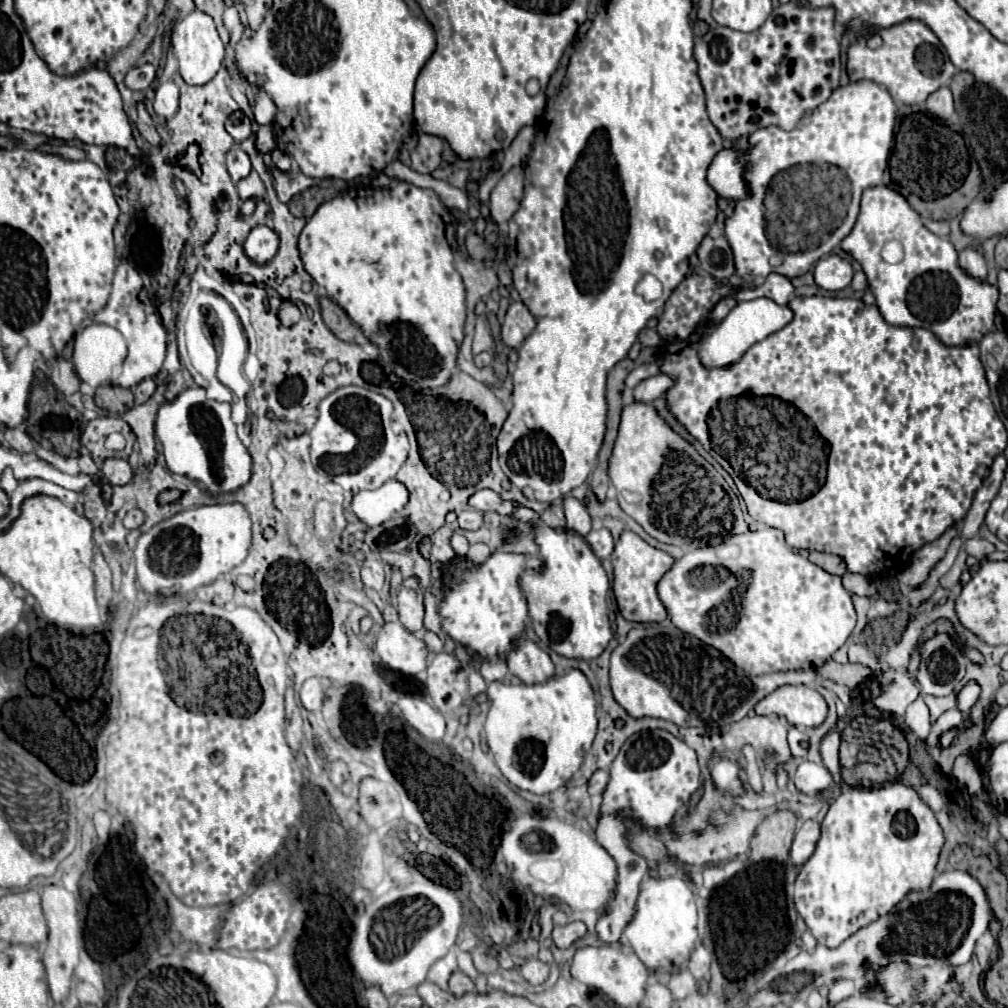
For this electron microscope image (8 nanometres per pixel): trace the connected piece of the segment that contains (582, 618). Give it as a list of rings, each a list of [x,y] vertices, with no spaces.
[[[538,523],[536,543],[540,547],[538,555],[546,561],[546,571],[540,575],[524,571],[520,577],[532,627],[540,641],[558,655],[590,661],[598,657],[612,639],[606,607],[606,593],[610,587],[608,575],[590,545],[586,545],[586,539],[576,531],[554,531],[548,525]]]

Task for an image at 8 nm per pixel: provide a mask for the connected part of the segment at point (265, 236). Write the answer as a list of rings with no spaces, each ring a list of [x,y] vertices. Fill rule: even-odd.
[[[256,225],[250,231],[250,235],[248,235],[246,243],[244,243],[244,249],[246,249],[246,255],[252,261],[266,263],[276,255],[278,243],[280,241],[278,241],[278,235],[276,235],[274,229],[270,229],[266,225]]]

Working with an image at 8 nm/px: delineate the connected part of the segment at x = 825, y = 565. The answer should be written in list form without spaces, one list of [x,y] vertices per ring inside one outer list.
[[[812,551],[808,553],[808,559],[822,567],[824,571],[832,573],[832,575],[844,575],[846,573],[846,563],[838,557],[838,555],[830,555],[830,553],[818,553],[818,551]]]

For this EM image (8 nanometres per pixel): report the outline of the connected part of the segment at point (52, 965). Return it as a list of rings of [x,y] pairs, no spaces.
[[[44,885],[42,887],[42,909],[48,923],[48,943],[44,949],[44,967],[48,975],[48,987],[54,1001],[66,999],[72,983],[74,967],[78,965],[78,955],[84,945],[82,925],[78,919],[78,895],[64,889],[62,885]]]

